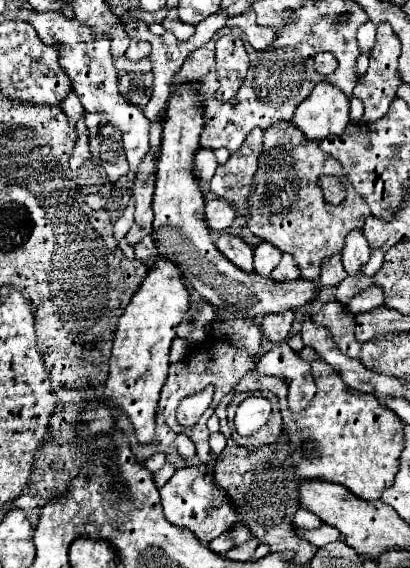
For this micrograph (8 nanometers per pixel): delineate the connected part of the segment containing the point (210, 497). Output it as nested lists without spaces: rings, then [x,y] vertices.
[[[186,466],[176,470],[176,474],[160,488],[160,498],[166,520],[176,524],[178,528],[188,528],[202,542],[210,542],[218,538],[222,532],[232,530],[238,520],[230,496],[226,494],[226,490],[214,484],[214,474],[204,468]]]

